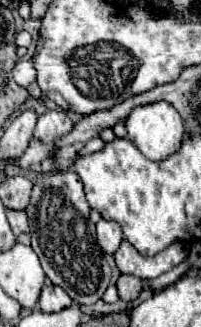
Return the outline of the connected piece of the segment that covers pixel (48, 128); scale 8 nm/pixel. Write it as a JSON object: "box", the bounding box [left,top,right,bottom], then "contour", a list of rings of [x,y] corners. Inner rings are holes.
{"box":[34,109,74,143],"contour":[[[48,109],[44,115],[38,117],[38,123],[34,127],[34,137],[38,137],[44,143],[52,143],[54,139],[70,133],[72,127],[74,127],[74,123],[66,111]]]}

